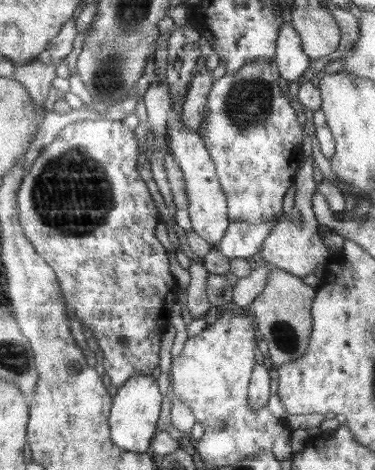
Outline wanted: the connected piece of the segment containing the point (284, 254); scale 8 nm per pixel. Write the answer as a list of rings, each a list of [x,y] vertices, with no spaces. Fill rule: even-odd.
[[[303,131],[303,140],[300,142],[302,151],[302,160],[295,175],[293,175],[292,185],[295,189],[294,203],[289,213],[281,213],[277,216],[274,225],[270,228],[269,234],[263,239],[260,246],[259,254],[270,266],[275,266],[302,278],[311,274],[317,264],[325,265],[329,260],[329,252],[318,235],[319,224],[313,216],[312,210],[312,193],[315,189],[313,182],[313,166],[311,140]]]

